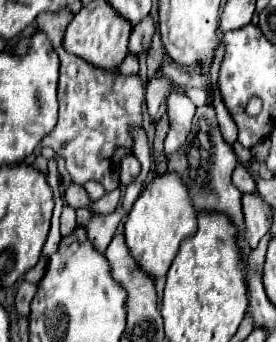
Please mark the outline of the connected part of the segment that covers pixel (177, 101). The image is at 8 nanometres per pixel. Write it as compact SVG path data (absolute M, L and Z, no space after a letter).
M172 84L172 90L168 92L166 104L168 104L170 130L168 130L168 136L164 140L164 146L166 146L166 154L170 154L178 146L182 146L186 136L190 134L192 116L194 116L196 106L190 102L190 98L176 84Z

